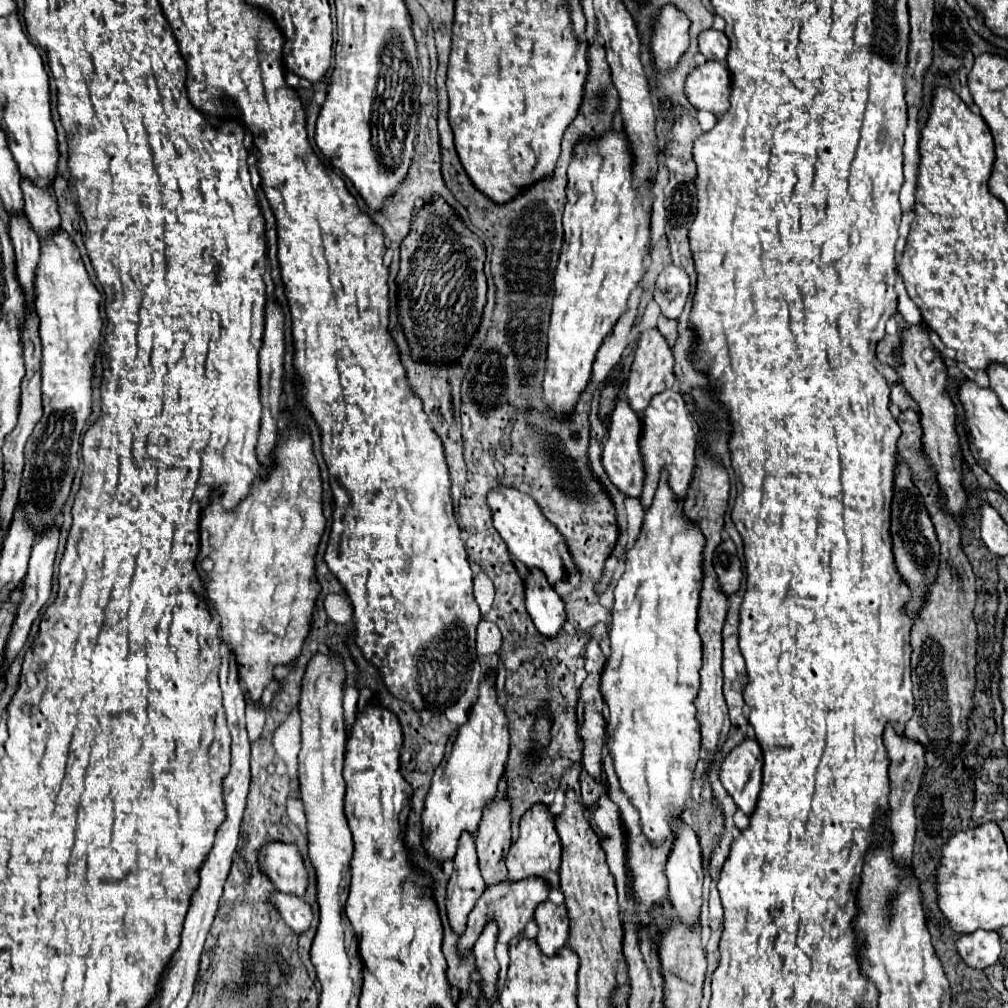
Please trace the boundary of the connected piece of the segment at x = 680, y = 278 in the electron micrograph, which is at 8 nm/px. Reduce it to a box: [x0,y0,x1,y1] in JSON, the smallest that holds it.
[654,265,690,319]

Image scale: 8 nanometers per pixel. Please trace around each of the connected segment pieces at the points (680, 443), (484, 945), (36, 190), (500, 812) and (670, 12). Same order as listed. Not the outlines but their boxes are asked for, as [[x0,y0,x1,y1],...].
[[640,391,696,511],[474,921,498,997],[20,177,60,237],[476,797,510,887],[652,7,688,71]]

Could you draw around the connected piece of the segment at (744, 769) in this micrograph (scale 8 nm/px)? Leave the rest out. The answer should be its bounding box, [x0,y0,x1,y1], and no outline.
[720,737,762,815]

